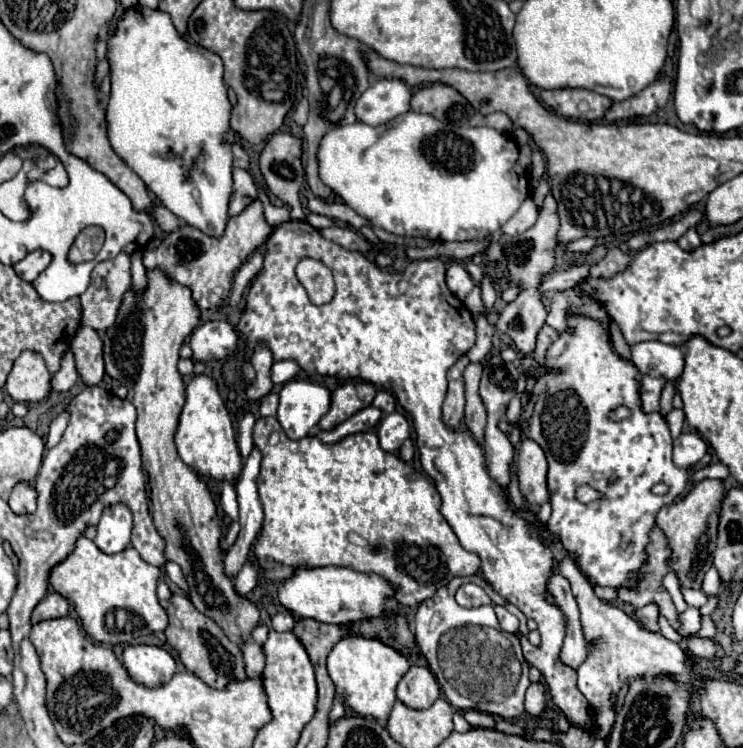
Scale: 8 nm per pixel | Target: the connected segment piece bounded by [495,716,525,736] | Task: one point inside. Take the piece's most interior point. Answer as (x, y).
(502, 725)

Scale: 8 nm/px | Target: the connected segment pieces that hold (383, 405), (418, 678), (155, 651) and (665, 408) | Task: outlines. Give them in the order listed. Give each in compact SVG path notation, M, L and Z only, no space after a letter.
M377 392L375 400L373 400L373 406L379 408L379 410L383 410L385 414L389 414L389 412L395 410L395 398L389 392Z
M411 666L397 684L397 700L409 708L429 708L439 698L439 684L431 670L423 666Z
M127 646L123 650L123 664L133 680L145 686L157 686L175 674L175 660L159 646Z
M667 382L667 384L663 386L663 392L661 392L661 414L663 414L663 416L673 410L673 406L671 406L673 394L675 394L675 384L673 384L673 382Z

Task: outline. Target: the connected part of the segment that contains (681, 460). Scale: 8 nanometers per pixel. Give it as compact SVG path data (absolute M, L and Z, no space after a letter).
M683 432L673 440L673 462L679 468L691 468L707 452L707 444L695 432Z

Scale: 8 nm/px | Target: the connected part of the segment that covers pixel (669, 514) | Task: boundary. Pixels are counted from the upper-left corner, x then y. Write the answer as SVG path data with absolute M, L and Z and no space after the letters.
M705 478L697 482L683 498L679 498L679 502L673 502L671 506L661 508L661 512L657 514L657 526L665 532L673 550L673 560L669 568L679 574L683 586L701 588L703 576L713 564L723 496L725 496L723 482Z

